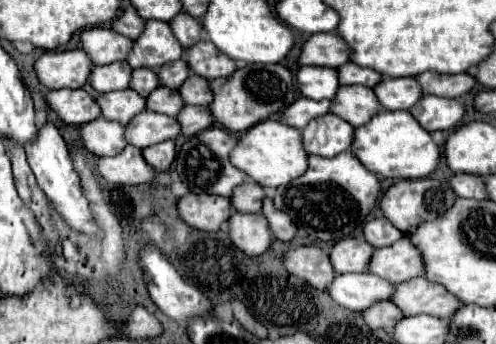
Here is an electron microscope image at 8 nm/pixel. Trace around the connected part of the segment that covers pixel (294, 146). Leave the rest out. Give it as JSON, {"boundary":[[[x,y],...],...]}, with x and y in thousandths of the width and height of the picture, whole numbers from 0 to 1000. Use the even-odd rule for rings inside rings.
{"boundary":[[[536,346],[516,369],[504,369],[484,398],[472,439],[464,445],[464,474],[472,474],[472,485],[492,497],[512,532],[528,544],[565,544],[593,526],[617,497],[621,445],[609,427],[609,398],[601,375],[552,346]]]}

